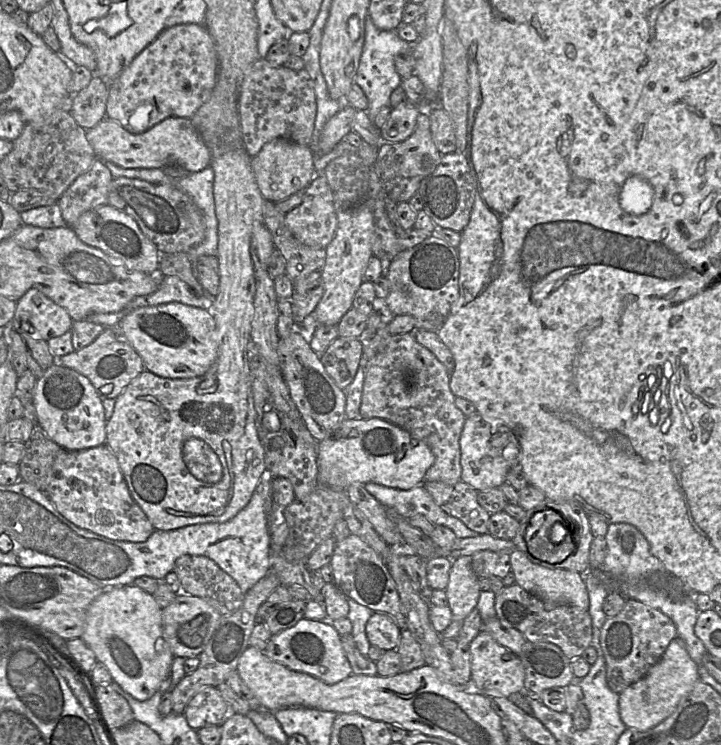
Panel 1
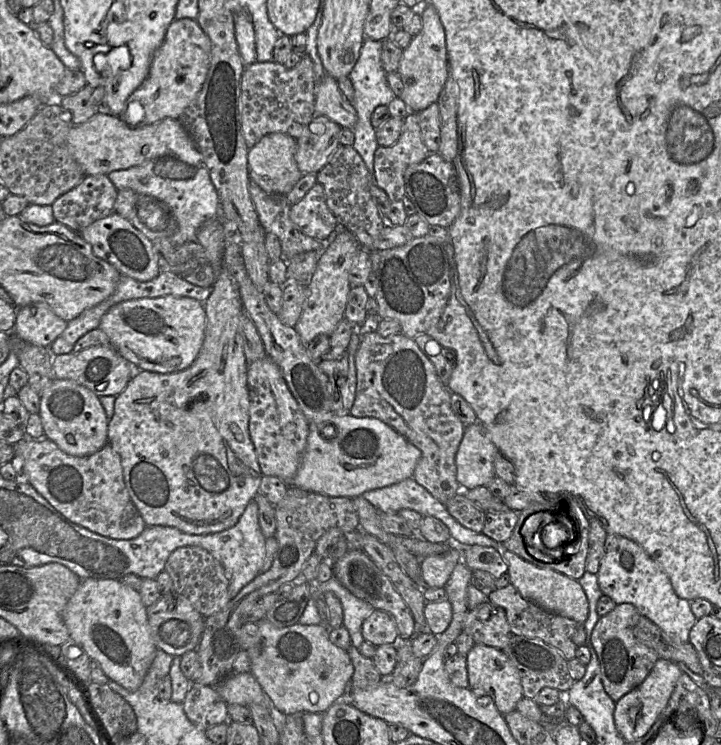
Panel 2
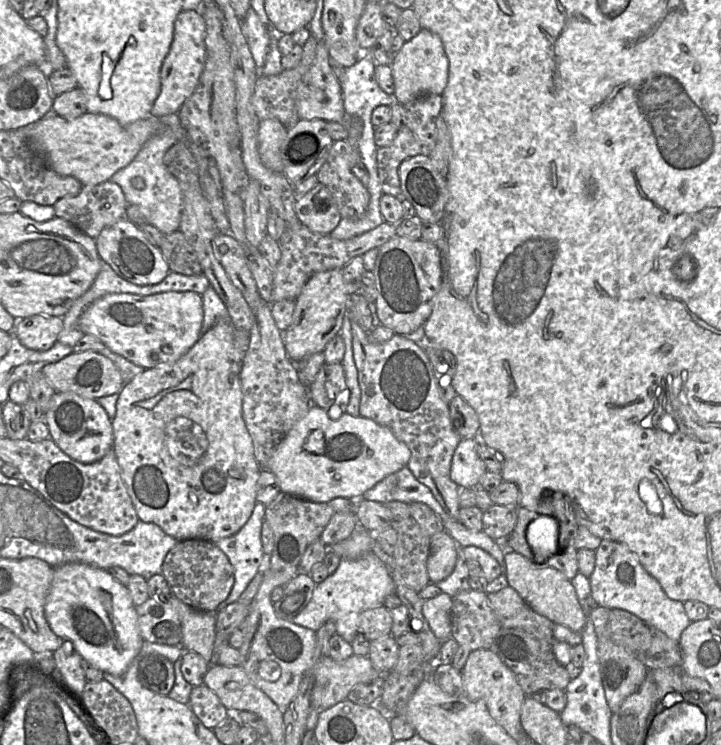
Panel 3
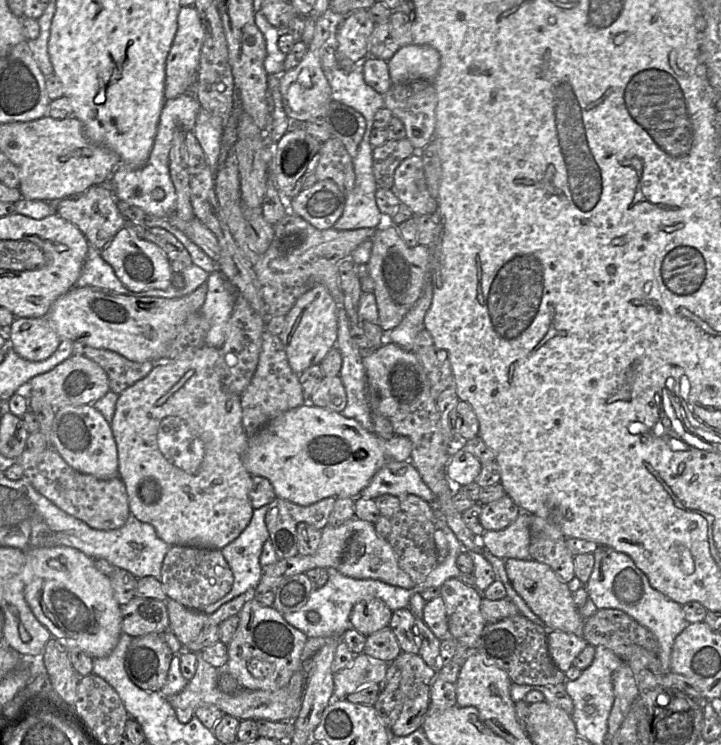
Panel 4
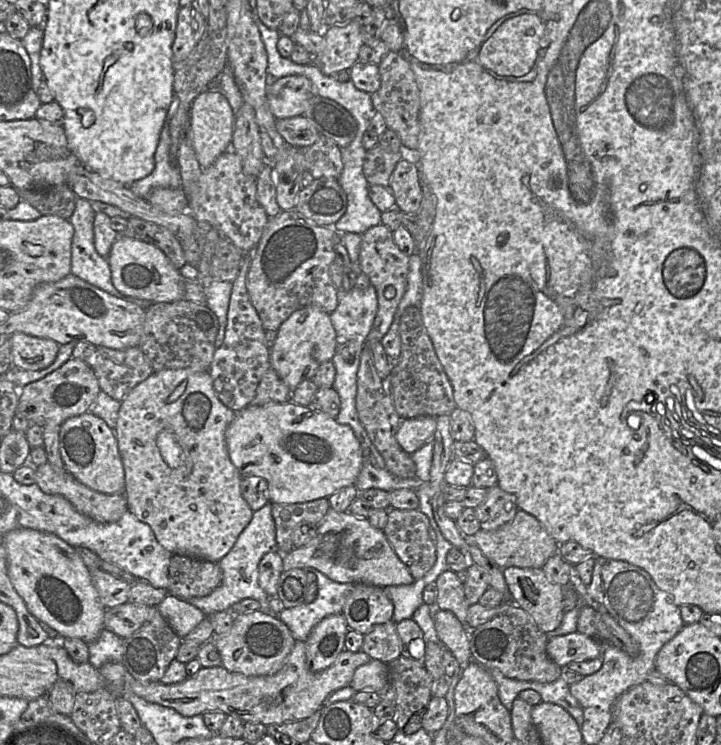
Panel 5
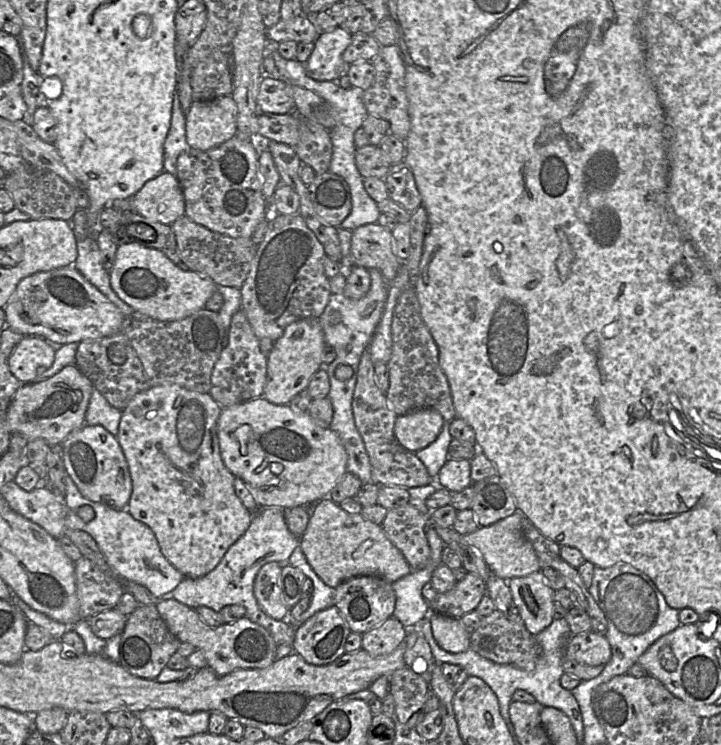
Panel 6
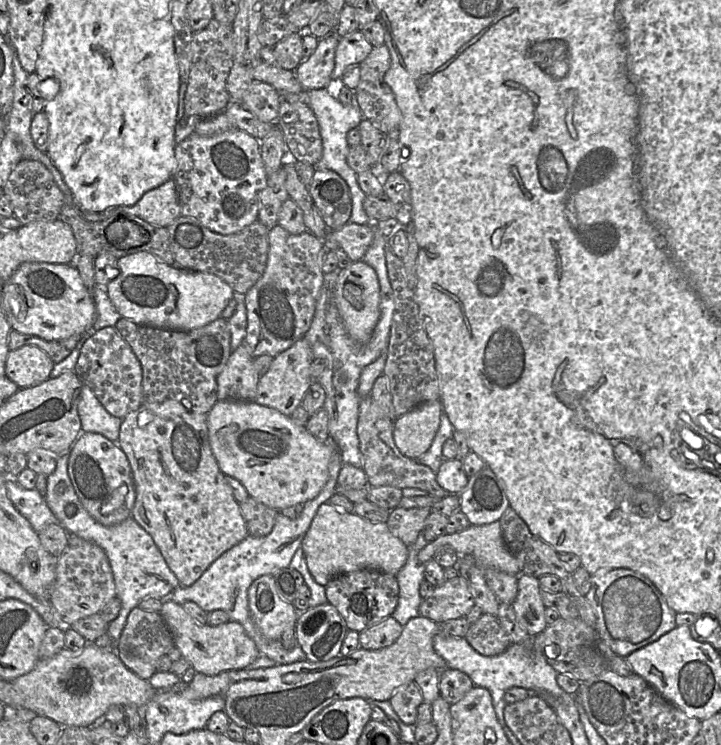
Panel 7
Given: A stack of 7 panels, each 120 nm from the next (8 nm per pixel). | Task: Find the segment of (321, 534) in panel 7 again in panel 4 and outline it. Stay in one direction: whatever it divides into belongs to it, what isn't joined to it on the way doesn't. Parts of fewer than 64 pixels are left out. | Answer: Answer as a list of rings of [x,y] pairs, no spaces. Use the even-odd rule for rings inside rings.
[[[354,517],[338,527],[326,525],[322,529],[320,544],[315,553],[311,555],[297,554],[262,567],[261,578],[255,588],[255,594],[274,591],[283,579],[306,573],[314,568],[334,568],[351,578],[379,580],[405,589],[412,589],[416,586],[410,576],[399,567],[390,543],[376,532],[374,523]]]

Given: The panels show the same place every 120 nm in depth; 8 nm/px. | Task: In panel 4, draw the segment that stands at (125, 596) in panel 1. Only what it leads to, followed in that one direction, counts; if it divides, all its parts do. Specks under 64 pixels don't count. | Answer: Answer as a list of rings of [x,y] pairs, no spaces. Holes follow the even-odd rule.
[[[56,546],[23,551],[27,558],[23,572],[25,600],[39,622],[50,631],[52,637],[63,640],[69,651],[80,649],[93,658],[108,656],[122,634],[121,605],[114,597],[110,578],[96,568],[92,558],[76,548]]]

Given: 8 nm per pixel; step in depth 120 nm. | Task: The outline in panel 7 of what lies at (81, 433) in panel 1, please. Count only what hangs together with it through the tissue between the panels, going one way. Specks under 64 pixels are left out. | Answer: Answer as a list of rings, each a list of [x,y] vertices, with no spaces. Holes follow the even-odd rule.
[[[98,433],[80,434],[69,451],[68,474],[83,507],[98,523],[113,526],[132,517],[133,475],[129,460],[118,444]]]

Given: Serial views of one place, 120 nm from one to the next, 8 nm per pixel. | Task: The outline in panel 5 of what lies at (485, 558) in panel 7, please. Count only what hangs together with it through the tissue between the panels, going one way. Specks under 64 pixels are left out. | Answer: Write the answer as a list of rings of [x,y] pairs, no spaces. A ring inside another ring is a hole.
[[[519,508],[509,522],[493,530],[480,529],[472,536],[464,536],[467,543],[475,543],[483,555],[499,568],[508,567],[542,569],[547,560],[559,552],[559,544],[548,534],[539,521]]]

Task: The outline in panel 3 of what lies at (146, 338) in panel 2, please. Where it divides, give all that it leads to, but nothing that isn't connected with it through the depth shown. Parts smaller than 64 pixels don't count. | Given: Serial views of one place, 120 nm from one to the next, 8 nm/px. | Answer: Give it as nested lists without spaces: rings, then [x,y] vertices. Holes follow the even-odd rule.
[[[169,291],[147,296],[114,293],[98,298],[81,314],[78,326],[84,334],[99,338],[113,352],[145,369],[173,363],[183,356],[201,337],[204,318],[203,298],[193,291]]]

